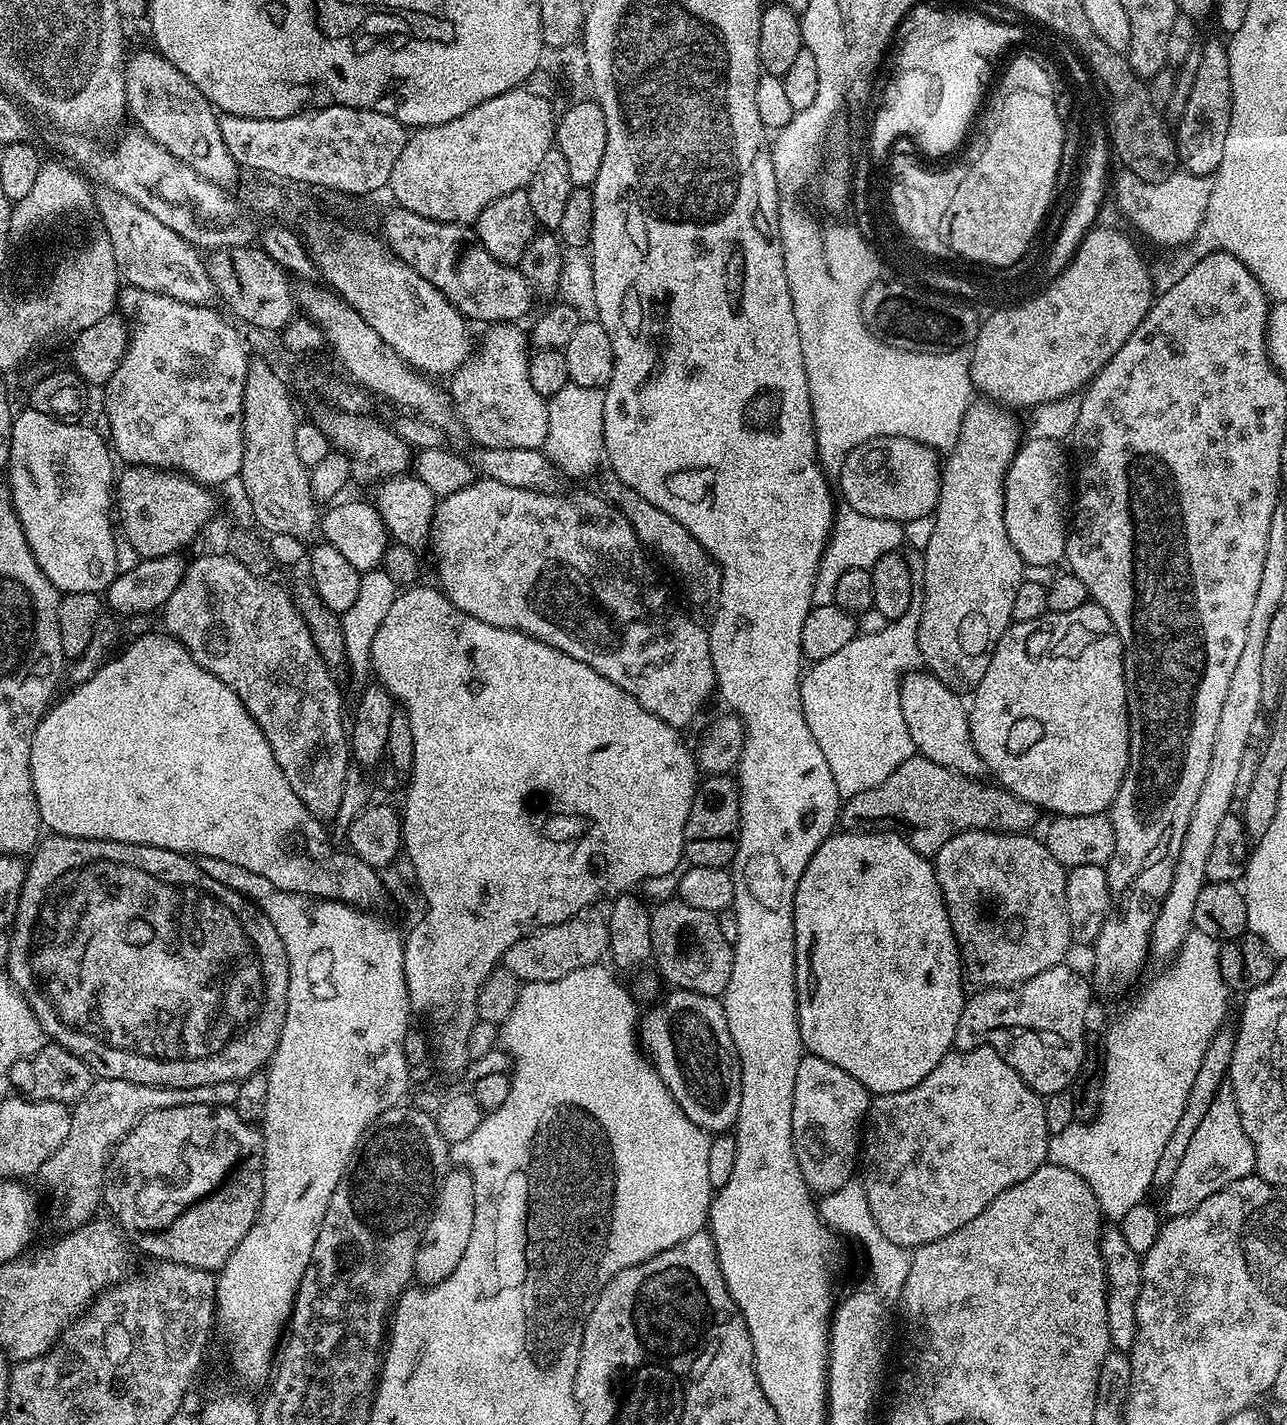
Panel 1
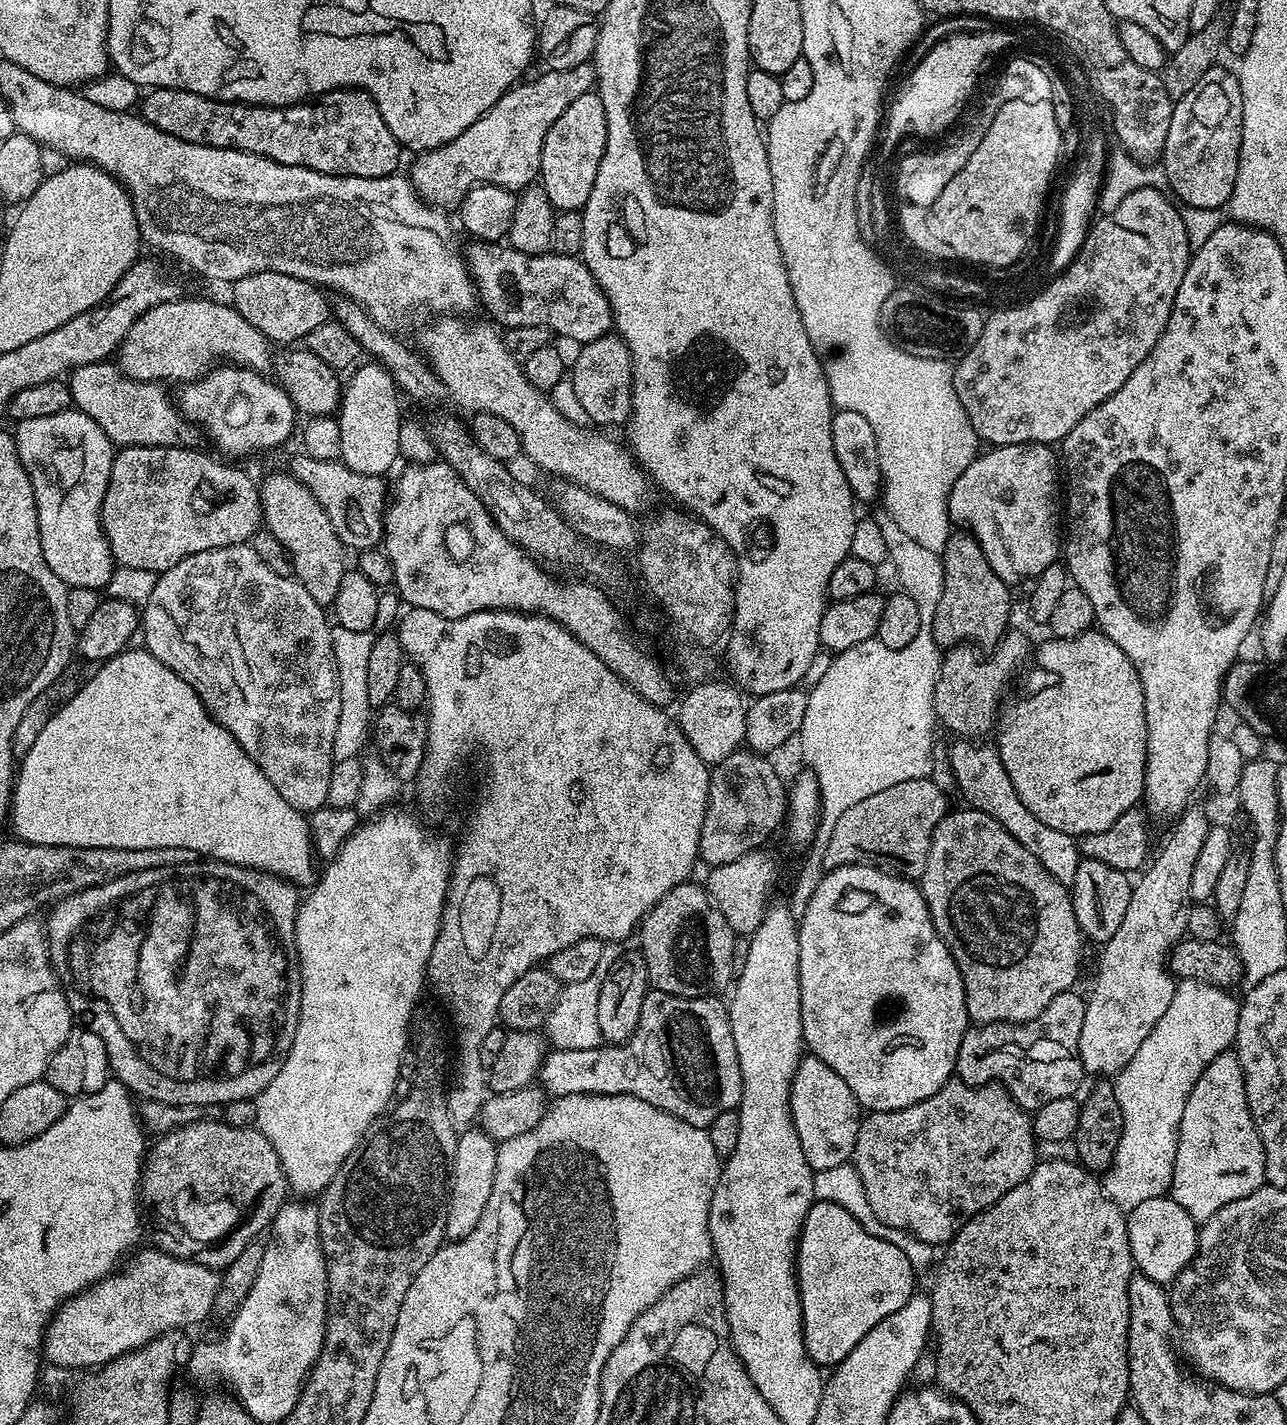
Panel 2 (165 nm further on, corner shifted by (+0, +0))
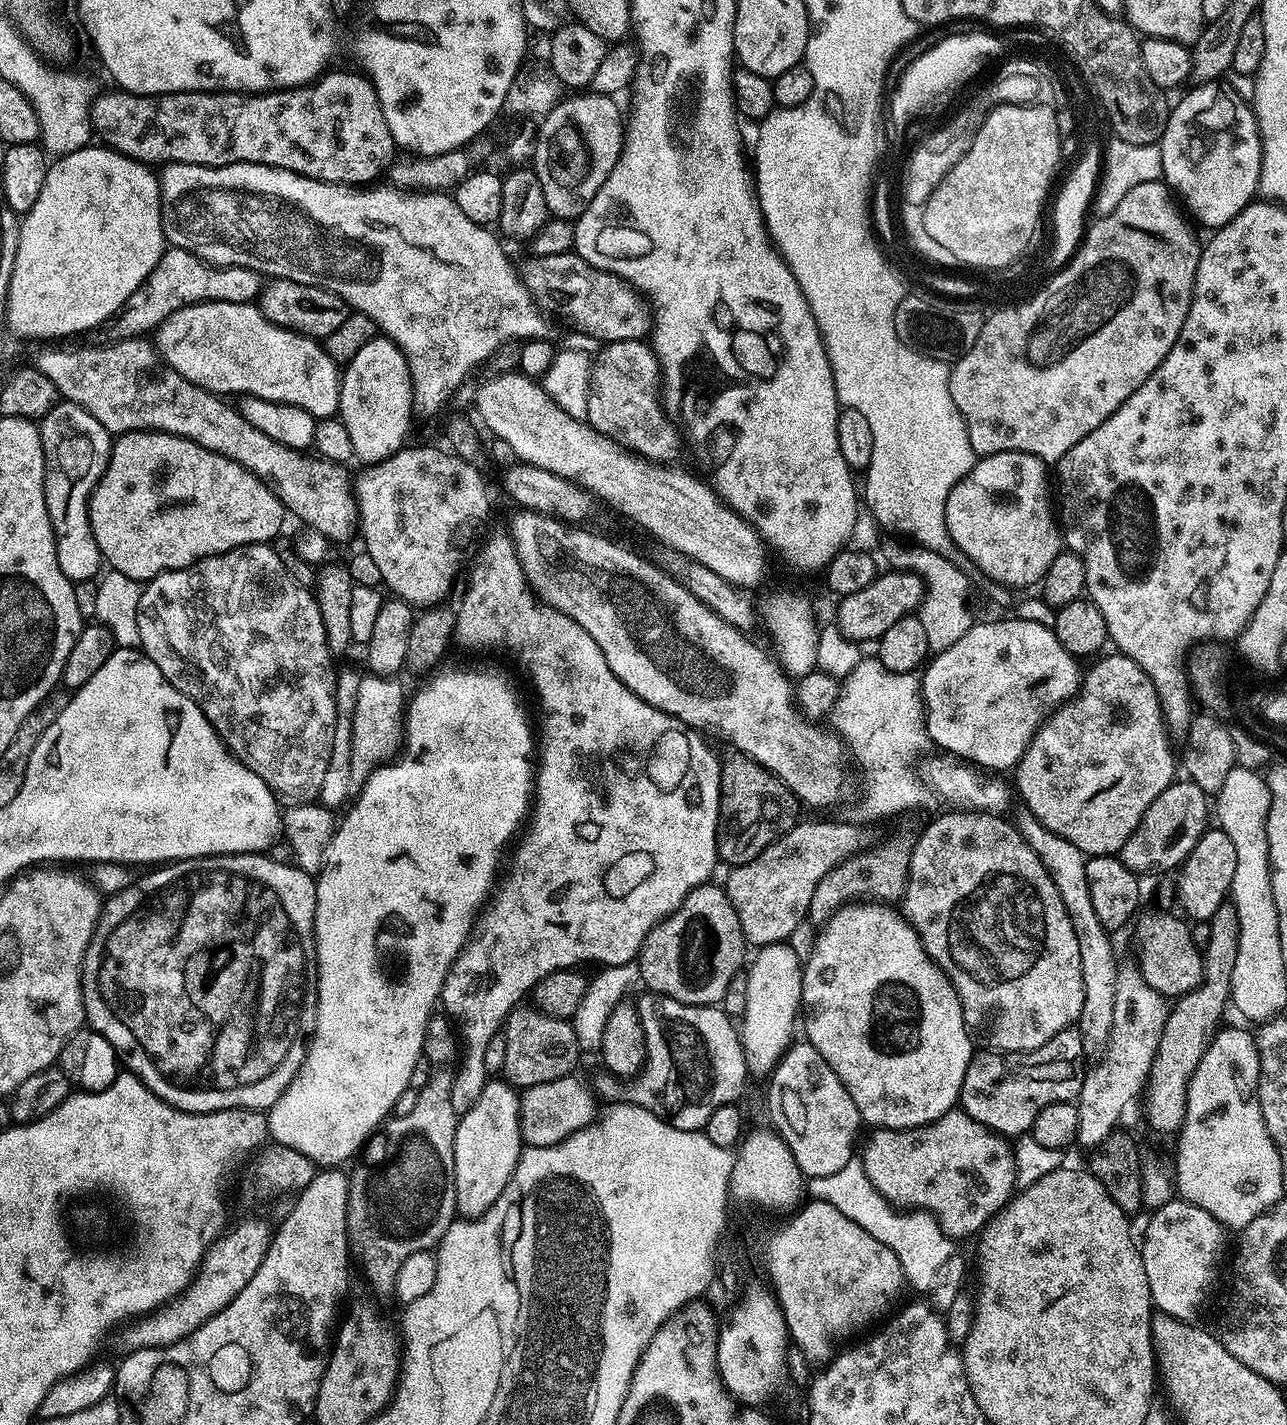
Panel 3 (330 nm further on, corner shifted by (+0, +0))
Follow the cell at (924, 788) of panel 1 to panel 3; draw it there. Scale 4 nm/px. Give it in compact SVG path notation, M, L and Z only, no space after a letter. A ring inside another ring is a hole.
M888 844L885 848L872 851L844 861L818 884L818 890L814 890L814 898L810 898L810 910L806 917L809 925L812 923L824 926L840 909L857 902L896 902L903 897L908 881L909 849L900 844Z

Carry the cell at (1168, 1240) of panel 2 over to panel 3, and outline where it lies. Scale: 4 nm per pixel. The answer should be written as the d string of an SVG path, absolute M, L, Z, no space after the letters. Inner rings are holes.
M1179 1198L1168 1200L1151 1215L1144 1228L1144 1244L1142 1240L1139 1249L1142 1266L1146 1266L1146 1279L1150 1282L1153 1305L1163 1315L1172 1316L1175 1320L1195 1321L1195 1316L1199 1314L1200 1307L1216 1280L1216 1271L1219 1270L1220 1259L1224 1256L1226 1229L1210 1214L1206 1214L1206 1210Z

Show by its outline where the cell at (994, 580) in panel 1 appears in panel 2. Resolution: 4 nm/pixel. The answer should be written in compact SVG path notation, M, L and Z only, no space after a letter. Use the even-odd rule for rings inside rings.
M953 534L948 537L942 553L944 562L944 589L931 624L932 637L940 646L995 646L1009 631L1008 615L1012 612L1009 585L986 562L980 544L970 534Z

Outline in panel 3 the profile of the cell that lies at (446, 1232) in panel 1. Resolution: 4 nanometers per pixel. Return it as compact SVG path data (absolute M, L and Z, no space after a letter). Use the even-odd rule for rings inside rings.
M500 1078L489 1079L478 1102L459 1117L454 1138L454 1190L456 1211L461 1217L475 1218L506 1190L522 1151L520 1136L520 1096L513 1085Z

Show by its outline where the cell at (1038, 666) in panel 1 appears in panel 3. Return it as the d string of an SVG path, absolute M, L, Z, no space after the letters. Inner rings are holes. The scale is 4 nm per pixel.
M1101 655L1097 664L1083 673L1079 694L1045 721L1014 769L1014 788L1020 791L1028 807L1025 809L1046 830L1054 830L1066 842L1074 842L1087 857L1116 856L1142 822L1150 802L1174 783L1178 772L1178 760L1175 755L1172 757L1169 729L1154 682L1129 656L1108 655Z

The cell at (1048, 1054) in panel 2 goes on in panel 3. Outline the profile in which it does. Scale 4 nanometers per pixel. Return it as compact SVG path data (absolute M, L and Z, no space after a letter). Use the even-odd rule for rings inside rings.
M1076 1026L1059 1032L1054 1038L1050 1038L1050 1042L1046 1042L1046 1046L1033 1052L981 1051L973 1055L970 1066L966 1070L966 1078L962 1078L959 1107L970 1118L974 1118L974 1122L988 1128L997 1136L1015 1138L1031 1133L1034 1118L1038 1118L1038 1110L1054 1102L1075 1101L1080 1095L1080 1087L1086 1075L1086 1068L1083 1068L1080 1063L1085 1063L1085 1060L1080 1030Z

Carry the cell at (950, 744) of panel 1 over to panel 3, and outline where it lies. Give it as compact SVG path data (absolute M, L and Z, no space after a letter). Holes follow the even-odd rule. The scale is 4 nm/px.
M1024 814L1018 820L1020 833L1024 841L1038 854L1042 866L1050 874L1054 886L1058 886L1058 894L1062 894L1062 906L1066 906L1066 914L1070 914L1070 922L1074 926L1074 934L1078 938L1078 958L1082 958L1082 1014L1078 1021L1085 1057L1092 1058L1105 1051L1108 1039L1114 1026L1114 990L1118 975L1116 952L1112 949L1109 929L1098 922L1098 914L1094 911L1094 901L1090 898L1090 882L1086 882L1086 866L1088 857L1074 842L1066 842L1054 830L1046 830L1042 822L1038 822L1031 814Z

